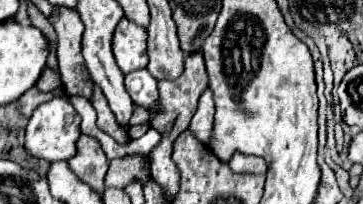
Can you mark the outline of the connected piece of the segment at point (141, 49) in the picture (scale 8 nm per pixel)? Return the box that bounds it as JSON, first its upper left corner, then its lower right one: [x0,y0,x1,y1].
[112,18,148,74]

